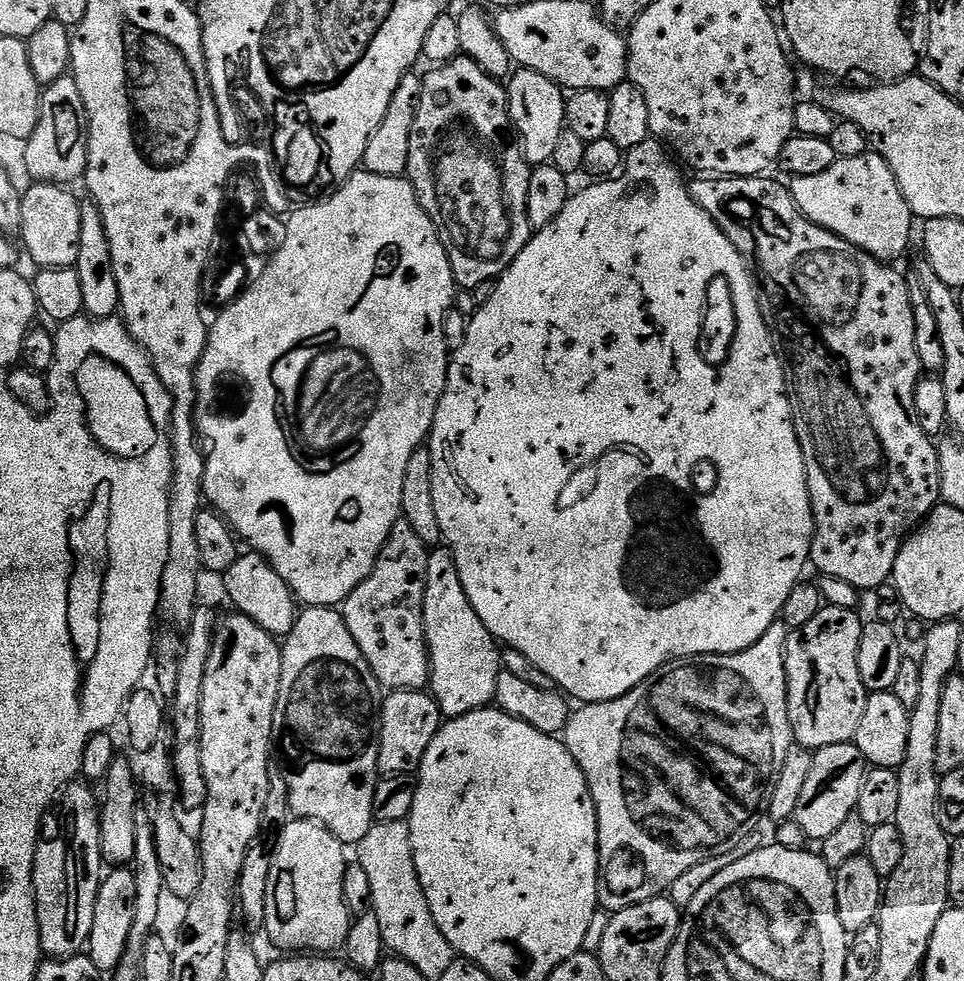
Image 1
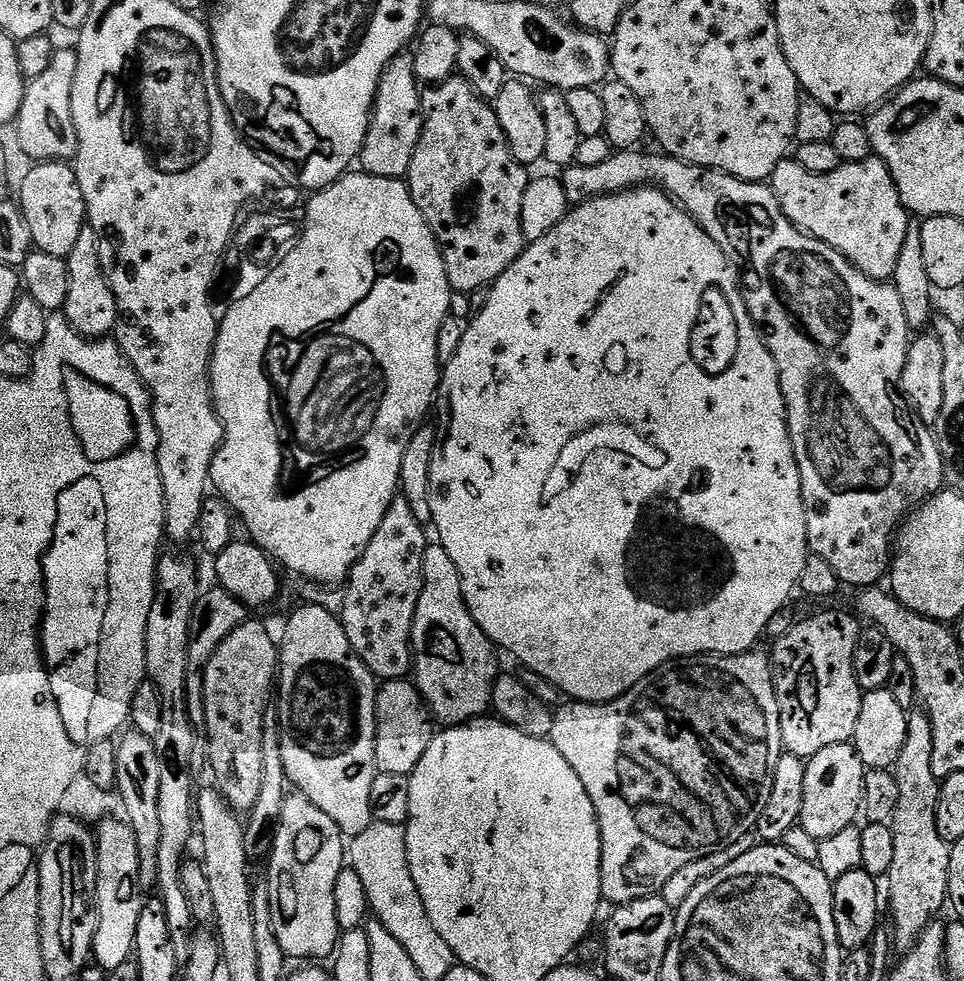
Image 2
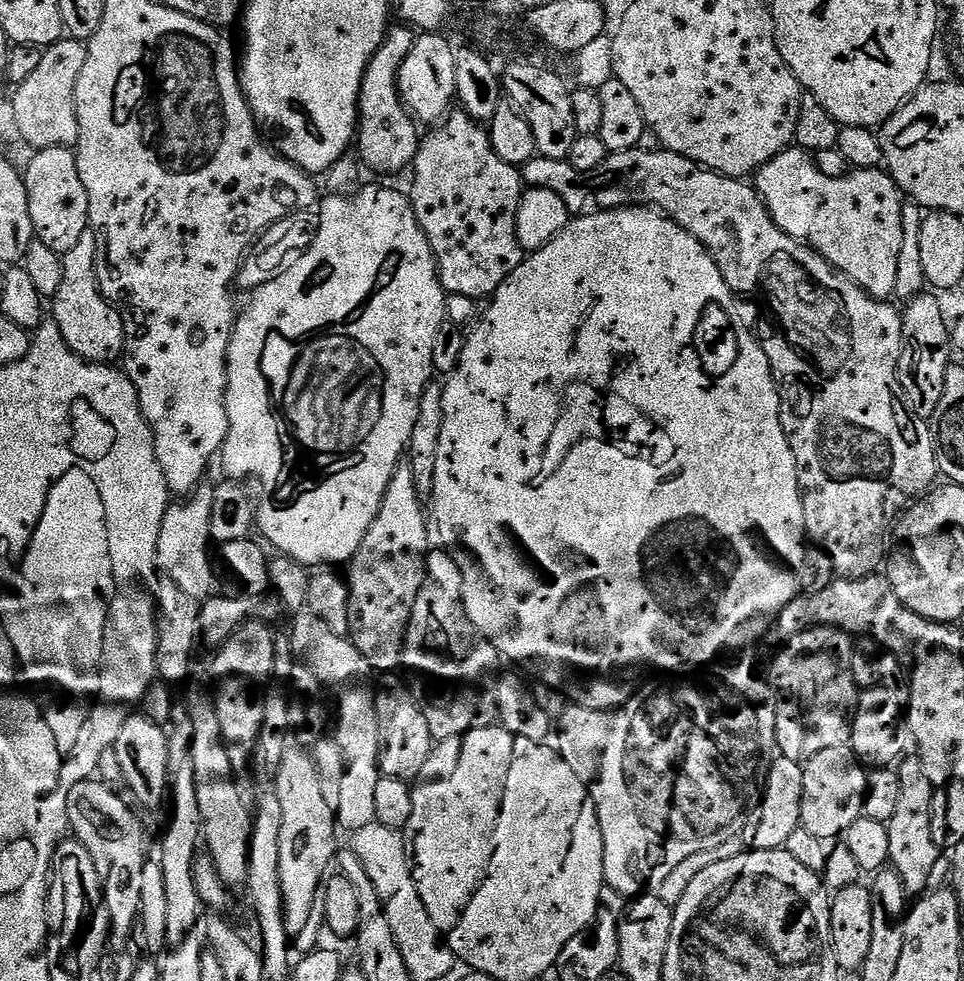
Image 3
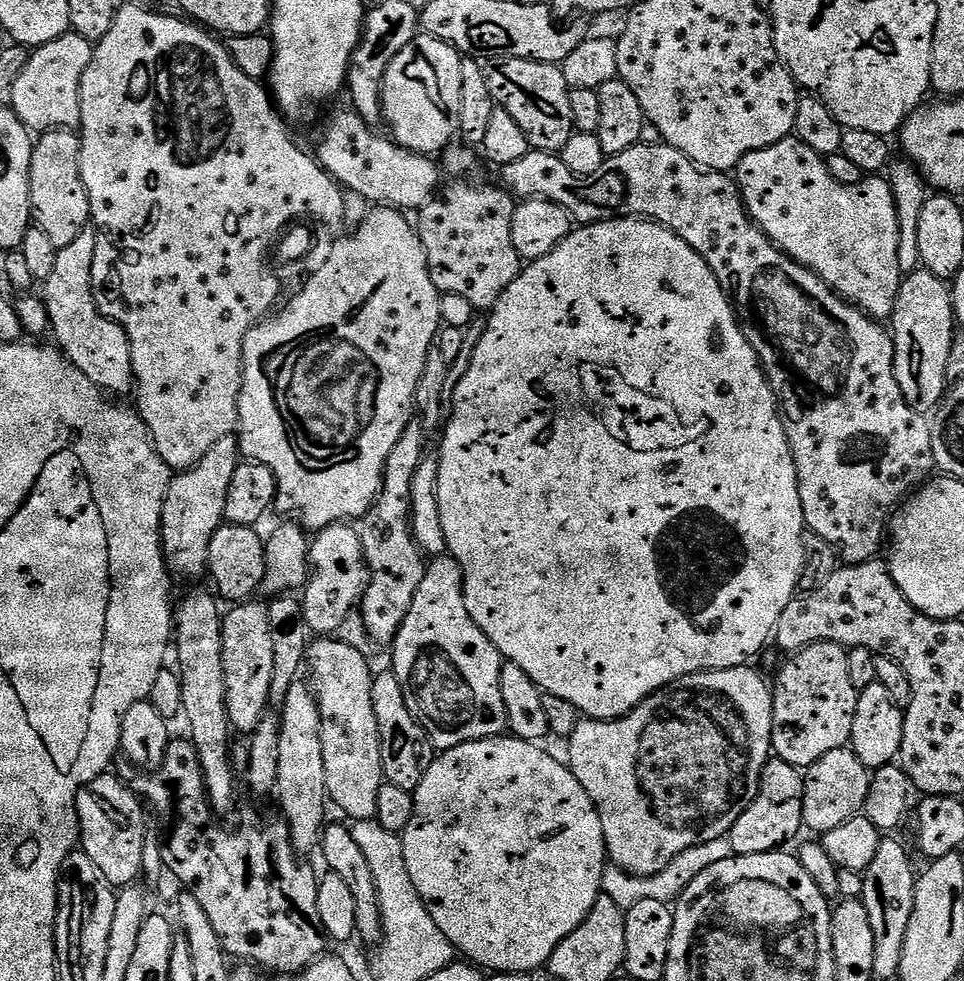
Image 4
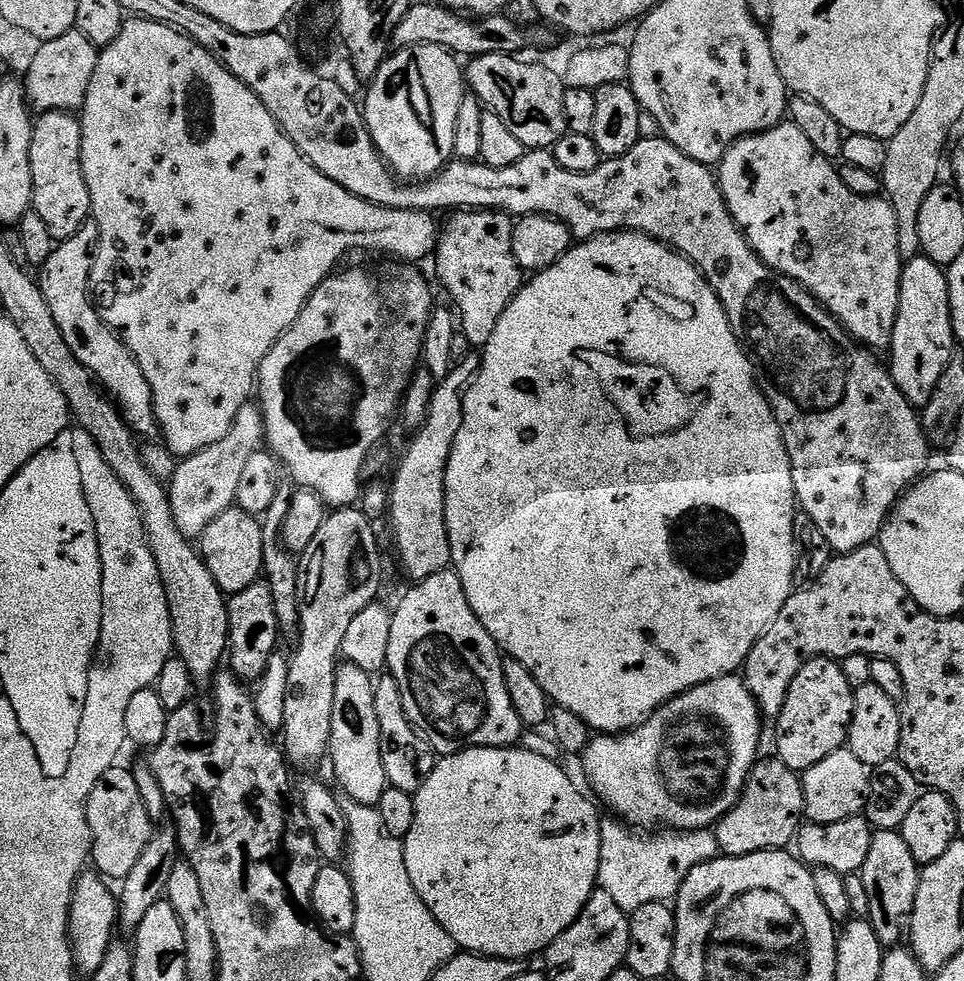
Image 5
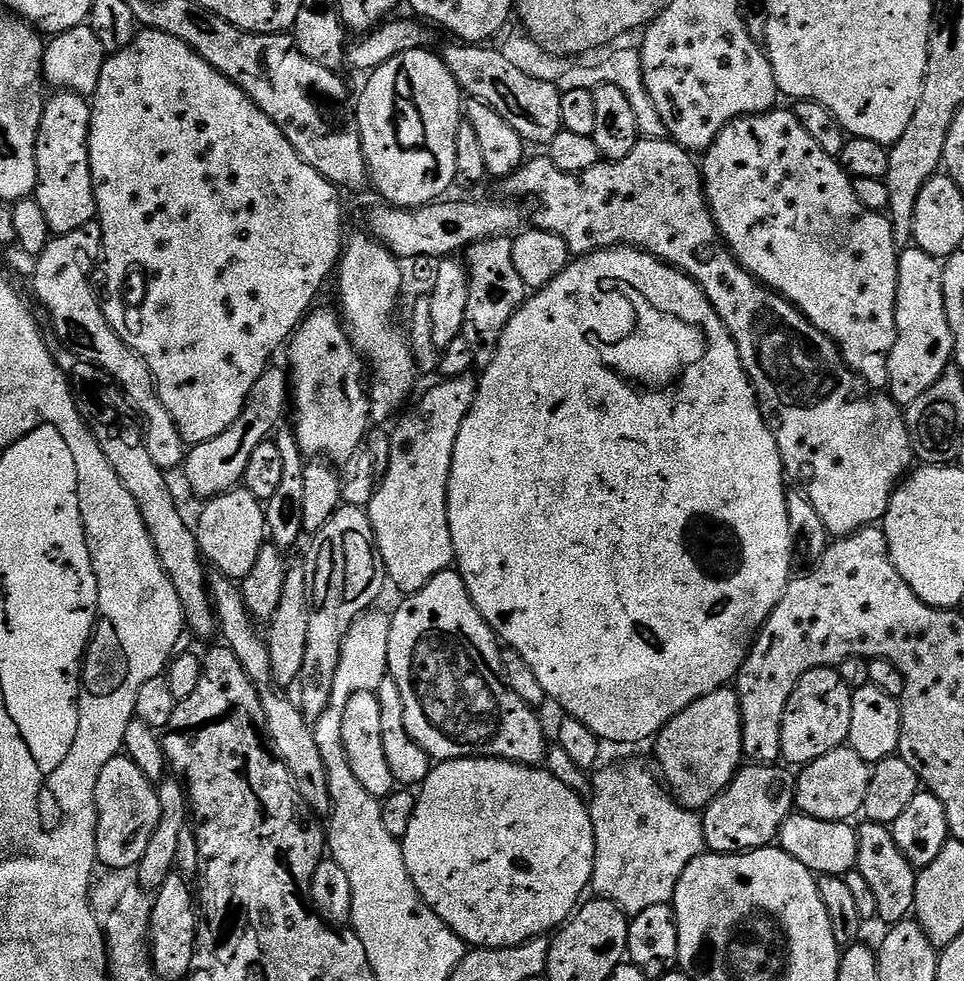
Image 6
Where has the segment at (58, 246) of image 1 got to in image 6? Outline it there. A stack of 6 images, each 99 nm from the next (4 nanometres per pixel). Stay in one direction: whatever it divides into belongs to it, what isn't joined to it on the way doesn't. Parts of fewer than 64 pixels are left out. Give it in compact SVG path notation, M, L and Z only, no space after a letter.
M57 91L44 102L44 113L36 139L36 191L34 199L42 206L46 222L53 237L65 236L97 219L96 195L92 189L90 158L88 157L88 135L90 134L91 103L76 92Z

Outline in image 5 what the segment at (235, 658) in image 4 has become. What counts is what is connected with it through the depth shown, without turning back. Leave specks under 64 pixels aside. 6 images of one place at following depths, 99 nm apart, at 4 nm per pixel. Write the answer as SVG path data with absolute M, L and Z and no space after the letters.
M261 578L255 580L250 586L246 586L246 590L231 593L231 595L227 597L227 601L228 621L230 622L228 650L226 653L227 667L241 682L249 682L248 680L252 680L251 682L258 682L262 678L262 674L270 662L272 653L277 651L278 644L276 644L276 640L279 641L281 639L278 618L274 614L274 594L270 594L270 586L267 580Z

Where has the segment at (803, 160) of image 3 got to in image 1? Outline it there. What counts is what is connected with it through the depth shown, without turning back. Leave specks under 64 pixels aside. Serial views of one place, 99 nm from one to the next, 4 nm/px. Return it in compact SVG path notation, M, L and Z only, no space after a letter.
M871 150L858 154L858 158L837 158L830 170L822 170L822 174L813 176L797 176L791 181L790 191L800 213L810 222L830 230L838 238L858 246L866 254L876 260L896 262L896 259L908 248L912 240L912 223L914 217L906 198L902 198L902 190L898 190L898 182L884 159Z

